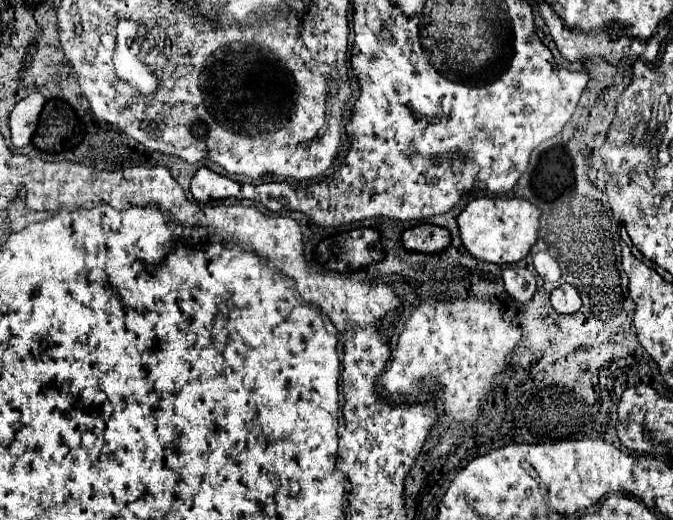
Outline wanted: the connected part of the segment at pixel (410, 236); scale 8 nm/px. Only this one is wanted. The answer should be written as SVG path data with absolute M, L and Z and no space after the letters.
M420 223L402 233L402 245L408 251L418 253L438 253L450 245L450 233L438 225Z

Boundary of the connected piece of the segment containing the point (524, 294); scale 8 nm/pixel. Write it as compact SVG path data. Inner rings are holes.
M508 267L502 271L506 291L520 303L528 303L536 291L536 279L528 269Z

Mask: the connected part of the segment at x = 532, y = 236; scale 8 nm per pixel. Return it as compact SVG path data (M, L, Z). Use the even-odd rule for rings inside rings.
M478 197L462 209L456 221L460 229L460 239L472 257L496 265L506 265L516 263L530 253L538 237L538 219L540 209L536 209L536 205L526 199Z

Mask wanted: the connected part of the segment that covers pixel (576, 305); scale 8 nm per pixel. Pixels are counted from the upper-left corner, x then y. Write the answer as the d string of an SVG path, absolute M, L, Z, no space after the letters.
M568 283L556 287L556 289L552 291L552 295L550 295L550 301L552 301L552 307L554 307L558 313L564 313L564 315L576 313L576 311L580 309L580 305L582 305L578 291L576 291L572 285L568 285Z

